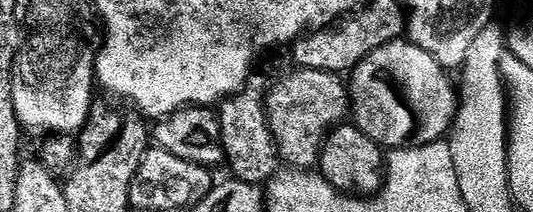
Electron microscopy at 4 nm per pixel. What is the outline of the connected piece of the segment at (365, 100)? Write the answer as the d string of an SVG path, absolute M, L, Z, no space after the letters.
M410 41L382 45L350 72L352 83L347 89L351 122L384 149L443 140L458 106L458 91L448 75L433 55Z

